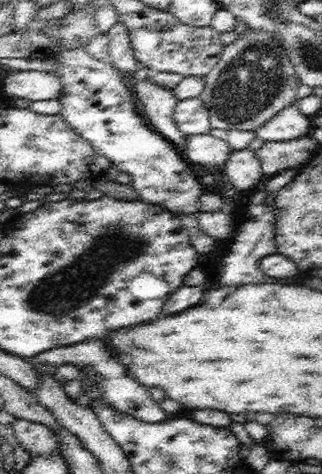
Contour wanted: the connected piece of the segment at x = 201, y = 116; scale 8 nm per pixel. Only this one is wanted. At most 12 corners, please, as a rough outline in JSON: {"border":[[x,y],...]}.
{"border":[[204,97],[181,100],[177,121],[186,134],[212,132]]}

